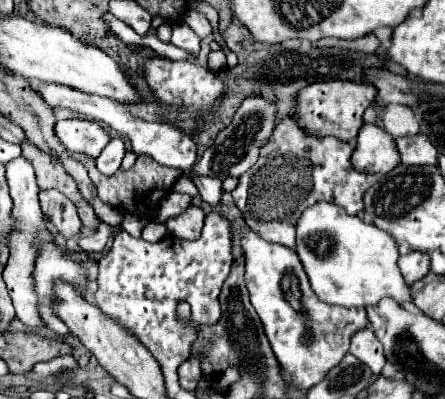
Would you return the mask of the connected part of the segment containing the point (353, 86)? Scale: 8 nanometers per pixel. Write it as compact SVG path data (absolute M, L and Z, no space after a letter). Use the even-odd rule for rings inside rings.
M318 81L304 87L296 95L296 123L308 133L316 137L332 135L340 141L352 143L362 127L362 113L366 107L374 103L376 87L368 83L352 83L352 81Z

